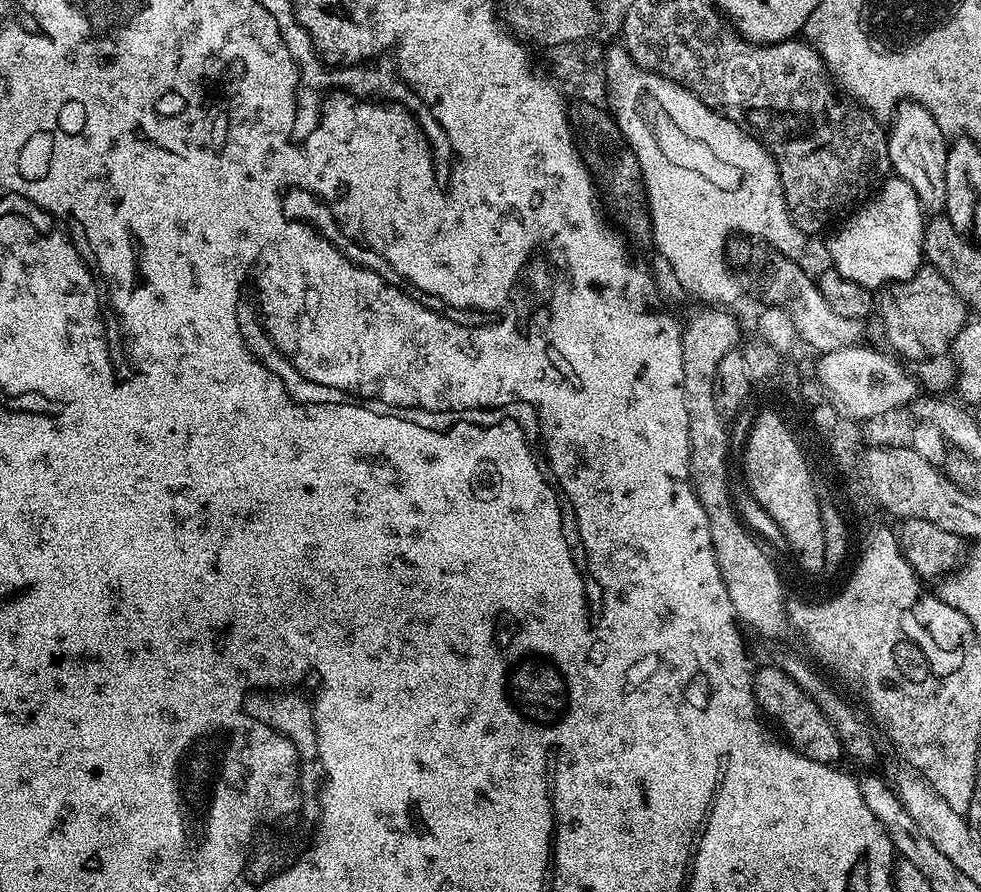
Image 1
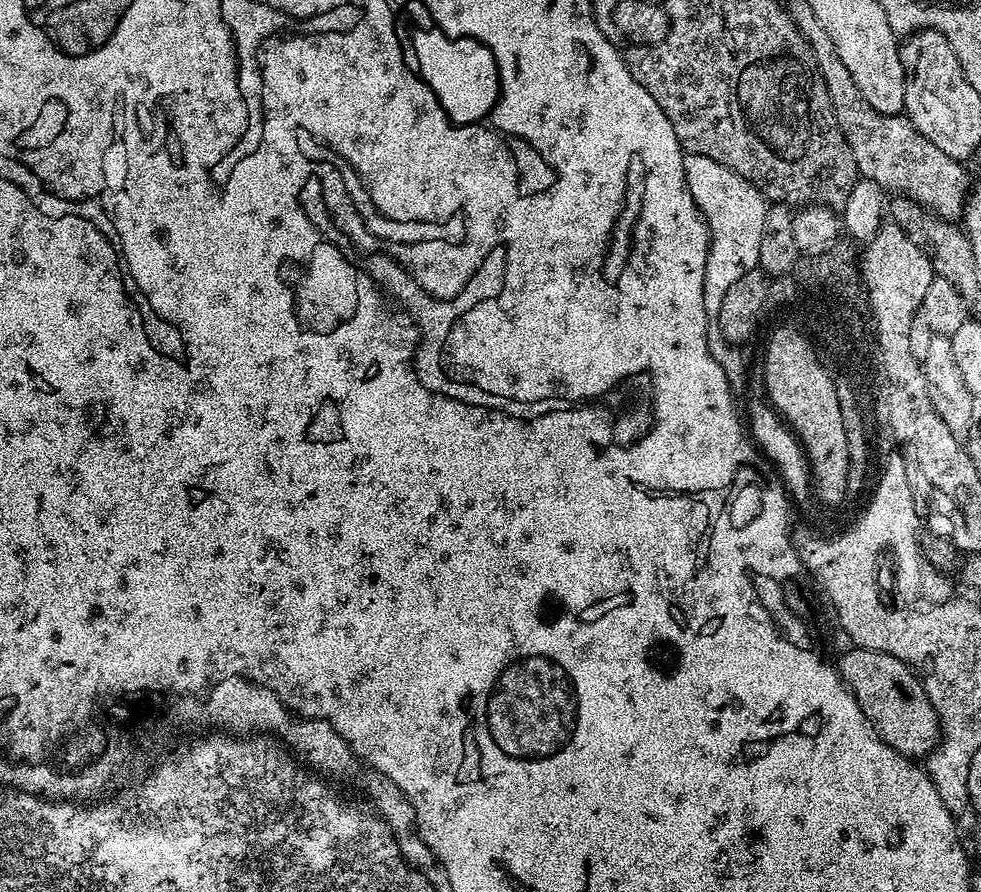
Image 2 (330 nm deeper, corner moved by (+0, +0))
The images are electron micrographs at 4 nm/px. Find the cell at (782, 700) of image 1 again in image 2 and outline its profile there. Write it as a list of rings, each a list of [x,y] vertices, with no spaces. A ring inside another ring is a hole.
[[[852,646],[849,649],[849,652],[841,654],[838,671],[848,689],[854,694],[858,706],[862,706],[862,714],[866,714],[872,729],[878,733],[885,744],[889,744],[895,752],[900,752],[903,756],[909,758],[931,756],[936,745],[940,743],[940,719],[926,694],[924,683],[920,680],[919,675],[909,664],[902,662],[902,658],[894,658],[894,654],[882,654],[878,650],[859,646]]]

